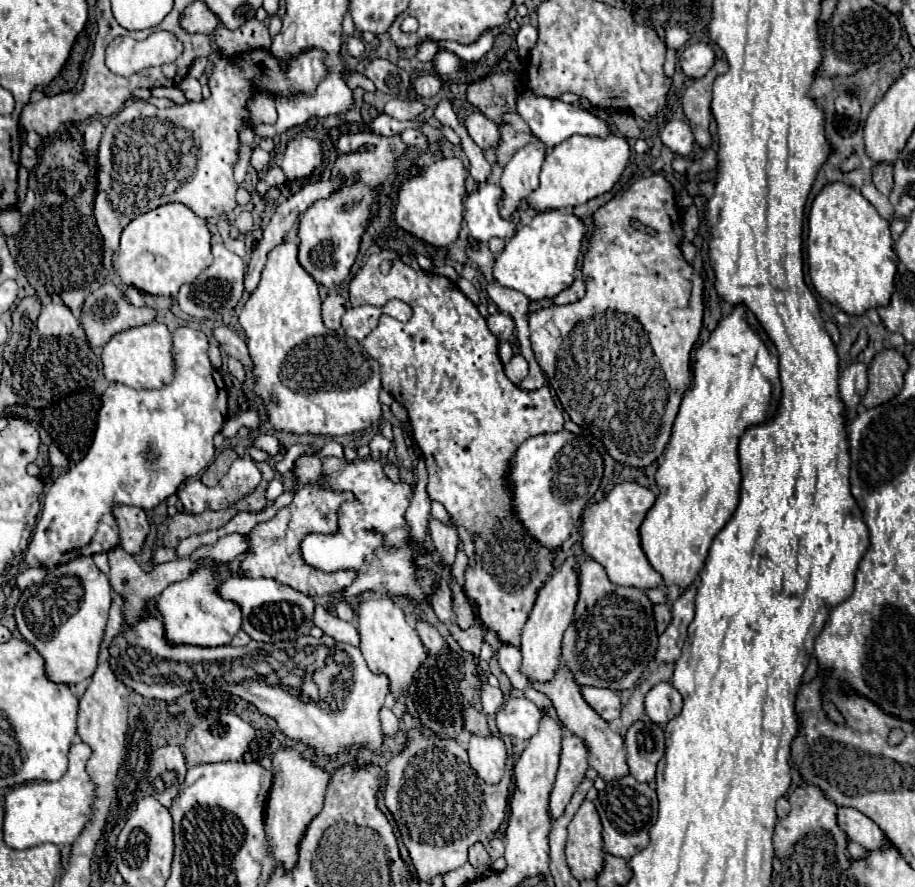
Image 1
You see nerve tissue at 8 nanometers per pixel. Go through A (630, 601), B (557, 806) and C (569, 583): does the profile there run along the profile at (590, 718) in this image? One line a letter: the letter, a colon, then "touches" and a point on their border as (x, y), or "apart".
A: touches (571, 676)
B: touches (583, 744)
C: touches (550, 679)

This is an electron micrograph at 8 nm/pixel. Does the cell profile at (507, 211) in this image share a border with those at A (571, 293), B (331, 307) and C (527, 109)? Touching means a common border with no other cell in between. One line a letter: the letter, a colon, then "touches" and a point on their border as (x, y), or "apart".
A: apart
B: apart
C: touches (542, 144)

